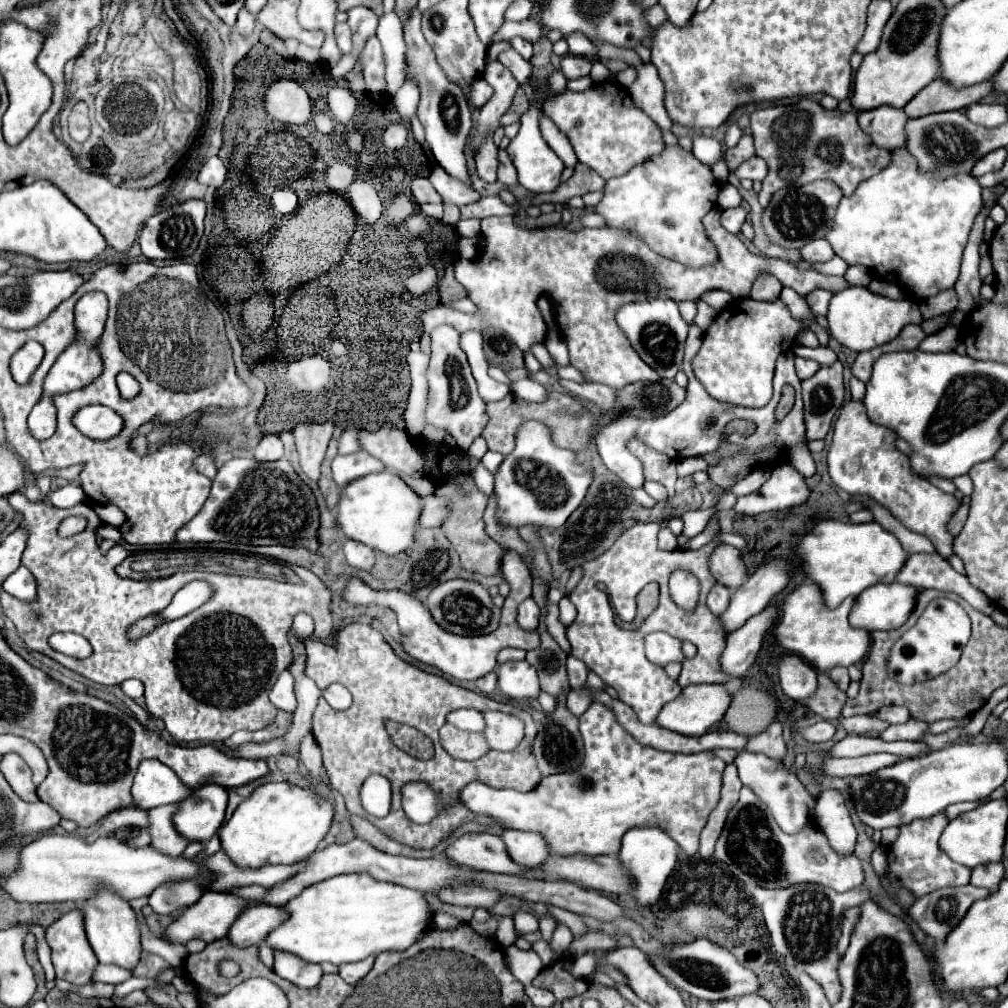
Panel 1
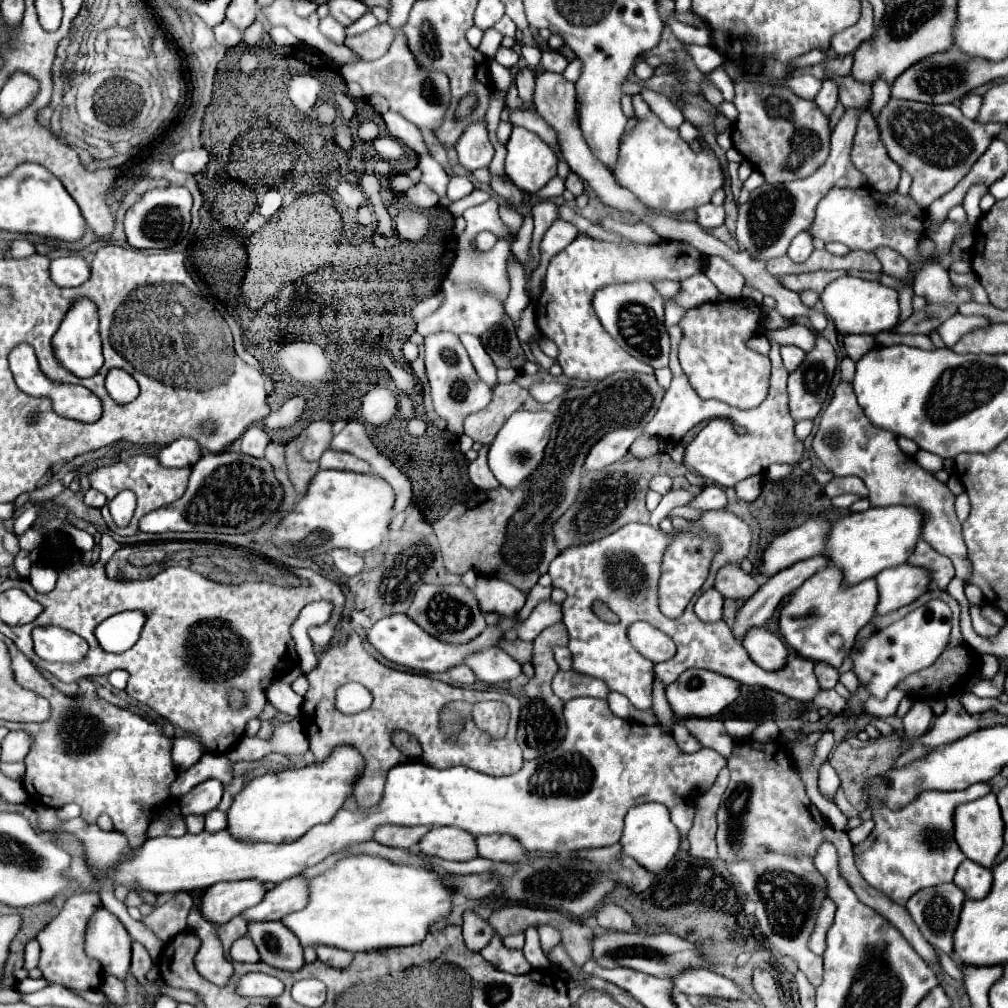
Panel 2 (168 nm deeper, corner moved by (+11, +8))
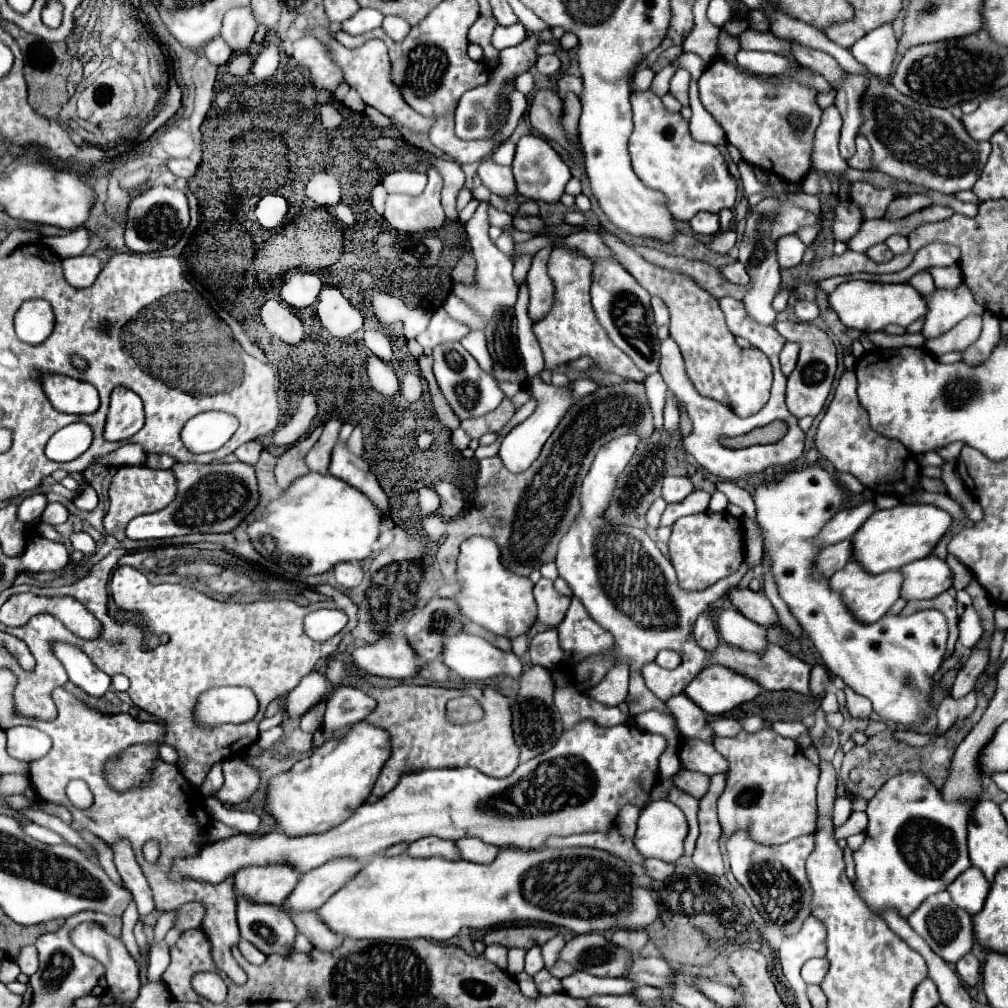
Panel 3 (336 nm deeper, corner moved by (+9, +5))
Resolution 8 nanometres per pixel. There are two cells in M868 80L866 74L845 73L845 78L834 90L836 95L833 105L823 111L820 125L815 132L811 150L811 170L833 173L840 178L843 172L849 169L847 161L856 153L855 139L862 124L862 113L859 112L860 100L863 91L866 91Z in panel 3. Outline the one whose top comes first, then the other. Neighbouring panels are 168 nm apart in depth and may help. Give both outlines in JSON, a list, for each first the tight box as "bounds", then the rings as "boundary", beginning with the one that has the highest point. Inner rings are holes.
[{"bounds":[833,73,868,161],"boundary":[[[845,73],[845,78],[834,90],[836,95],[833,106],[836,106],[842,120],[839,138],[840,155],[847,161],[856,153],[855,139],[862,124],[859,105],[868,80],[866,74]]]},{"bounds":[811,105,849,178],"boundary":[[[830,105],[823,111],[820,125],[817,126],[811,150],[811,170],[833,173],[837,178],[849,169],[847,160],[842,158],[839,149],[842,120],[836,106]]]}]

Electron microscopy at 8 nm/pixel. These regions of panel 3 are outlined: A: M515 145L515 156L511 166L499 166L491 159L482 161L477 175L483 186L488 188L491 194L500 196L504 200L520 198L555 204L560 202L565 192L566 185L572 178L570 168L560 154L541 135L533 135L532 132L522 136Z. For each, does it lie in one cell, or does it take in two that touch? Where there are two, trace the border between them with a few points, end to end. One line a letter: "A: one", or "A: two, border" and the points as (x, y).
A: two, border (511, 166), (510, 169), (520, 196)

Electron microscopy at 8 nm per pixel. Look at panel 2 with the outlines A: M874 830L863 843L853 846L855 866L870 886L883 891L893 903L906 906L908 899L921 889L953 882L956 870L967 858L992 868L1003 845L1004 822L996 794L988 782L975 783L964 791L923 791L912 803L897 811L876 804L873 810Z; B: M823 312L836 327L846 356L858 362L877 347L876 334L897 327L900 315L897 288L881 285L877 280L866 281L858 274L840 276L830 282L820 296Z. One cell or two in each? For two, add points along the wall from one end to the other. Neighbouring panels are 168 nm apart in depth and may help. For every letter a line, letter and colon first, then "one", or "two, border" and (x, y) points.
A: two, border (991, 793), (964, 802), (954, 810), (953, 838), (967, 857)
B: two, border (875, 336), (868, 333), (857, 333), (845, 334), (840, 337)

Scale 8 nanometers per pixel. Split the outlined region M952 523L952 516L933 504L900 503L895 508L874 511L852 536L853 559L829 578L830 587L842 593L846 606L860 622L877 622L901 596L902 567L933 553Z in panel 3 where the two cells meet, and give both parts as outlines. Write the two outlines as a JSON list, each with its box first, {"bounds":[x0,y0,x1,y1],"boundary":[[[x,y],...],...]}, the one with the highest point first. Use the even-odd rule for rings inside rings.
[{"bounds":[852,504,952,574],"boundary":[[[903,504],[888,510],[876,510],[852,536],[853,559],[871,574],[901,570],[906,564],[933,553],[941,538],[951,530],[952,516],[933,504]]]},{"bounds":[829,559,904,624],"boundary":[[[854,559],[829,578],[830,587],[837,590],[838,593],[842,593],[842,598],[850,612],[865,624],[873,624],[873,622],[877,622],[887,615],[886,613],[901,596],[903,582],[904,576],[901,570],[871,574],[871,572],[863,569],[860,562],[856,562]]]}]

